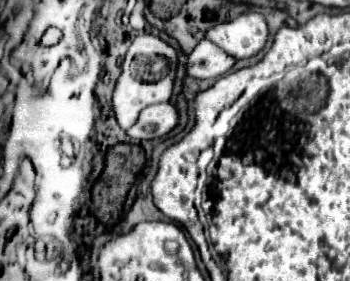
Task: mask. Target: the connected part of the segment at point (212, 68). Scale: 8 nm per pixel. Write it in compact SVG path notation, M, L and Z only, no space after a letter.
M202 40L192 54L188 56L188 76L192 78L220 78L228 70L232 70L236 64L236 58L230 58L224 50L218 50L214 42Z

